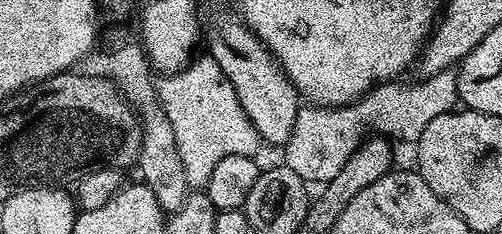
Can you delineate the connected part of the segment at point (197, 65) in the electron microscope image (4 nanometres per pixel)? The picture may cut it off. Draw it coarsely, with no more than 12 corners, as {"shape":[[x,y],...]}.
{"shape":[[207,53],[153,85],[191,189],[261,147]]}

